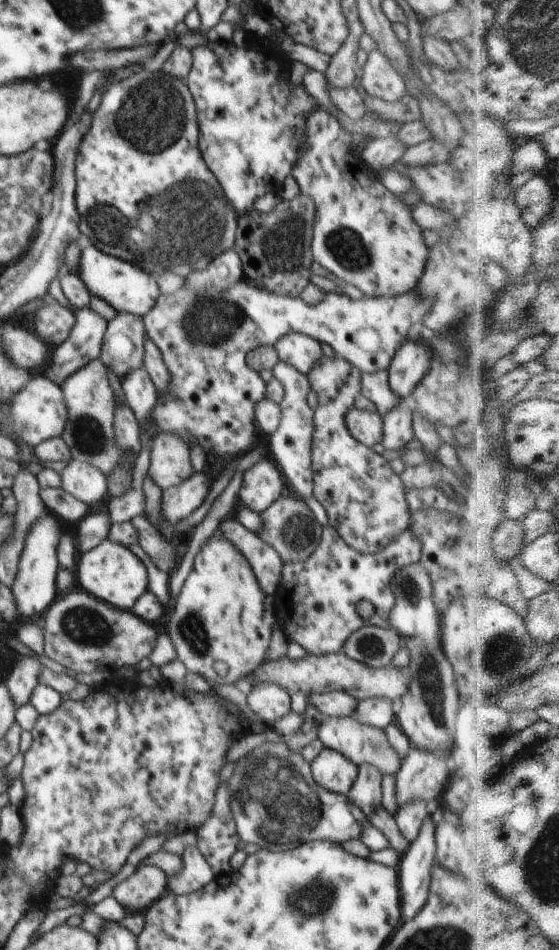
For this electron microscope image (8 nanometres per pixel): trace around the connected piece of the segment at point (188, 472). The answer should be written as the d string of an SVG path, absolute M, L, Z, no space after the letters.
M160 433L153 438L148 477L166 491L191 478L195 471L189 460L189 446L178 434Z

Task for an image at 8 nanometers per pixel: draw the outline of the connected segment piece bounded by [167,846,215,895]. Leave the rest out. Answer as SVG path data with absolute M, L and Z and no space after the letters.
M190 846L181 855L184 867L179 874L167 876L167 889L176 895L191 894L211 882L215 875L196 846Z

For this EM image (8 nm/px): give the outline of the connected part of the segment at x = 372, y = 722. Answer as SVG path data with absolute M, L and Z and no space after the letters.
M366 698L359 702L352 714L357 722L378 729L385 729L395 719L395 709L386 698Z

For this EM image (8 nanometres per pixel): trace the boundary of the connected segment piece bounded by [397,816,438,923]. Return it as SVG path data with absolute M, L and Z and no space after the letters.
M428 816L419 829L418 837L409 845L406 854L400 858L398 869L399 904L401 922L412 921L412 918L424 907L428 899L431 869L435 862L435 826L438 816Z

